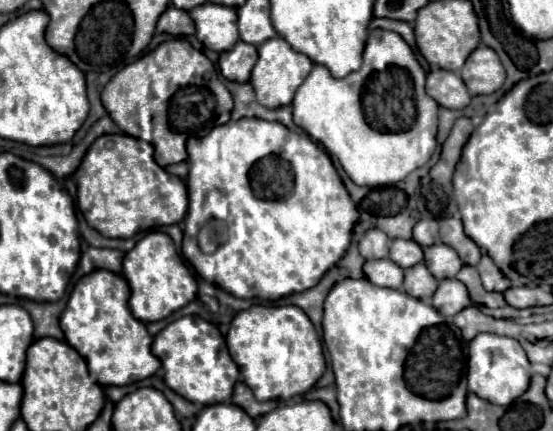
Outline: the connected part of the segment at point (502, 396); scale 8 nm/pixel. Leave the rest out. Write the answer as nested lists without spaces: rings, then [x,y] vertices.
[[[479,333],[468,343],[468,392],[495,405],[511,405],[529,387],[531,363],[521,349],[519,341],[511,337],[501,337],[495,333]]]

